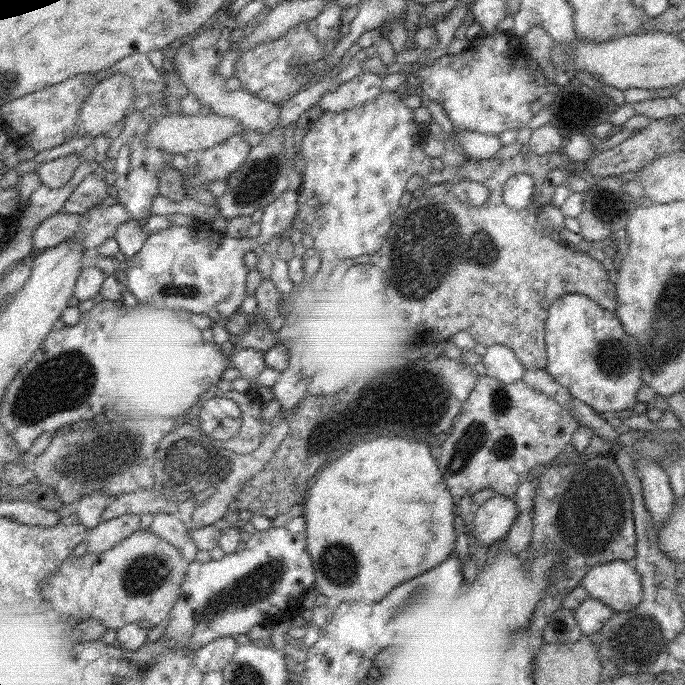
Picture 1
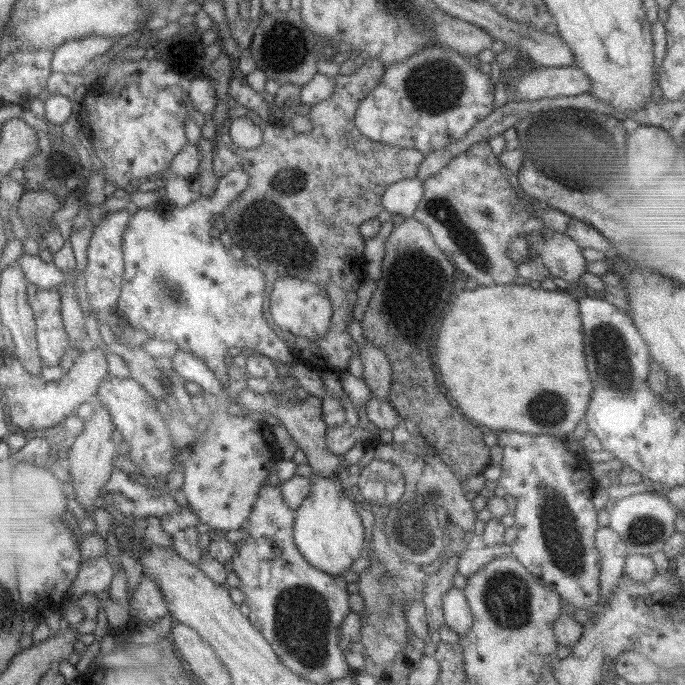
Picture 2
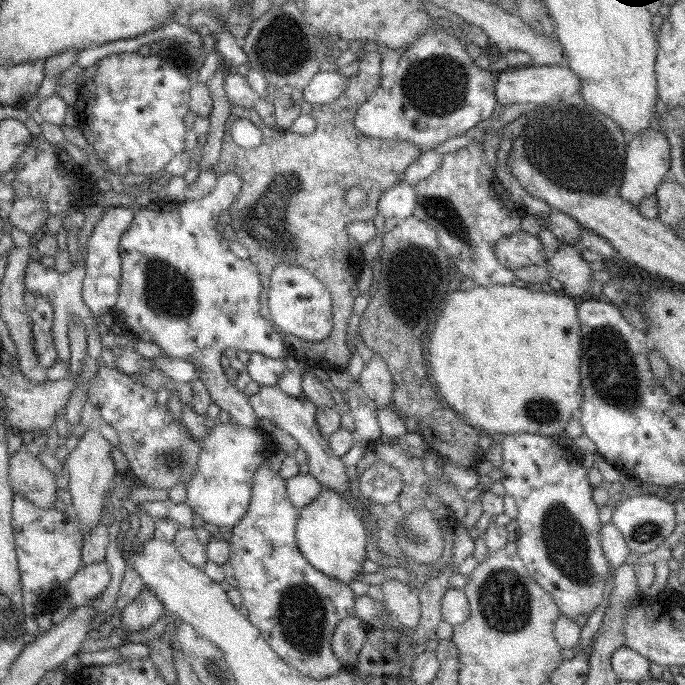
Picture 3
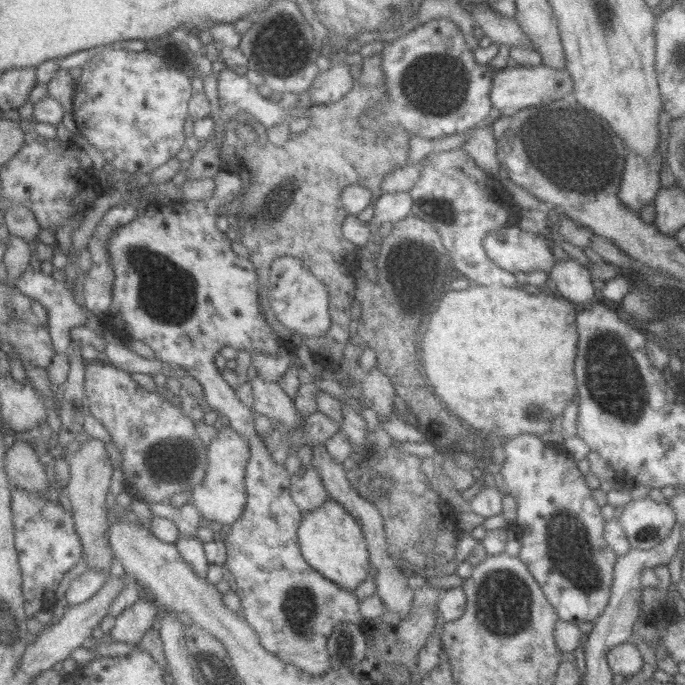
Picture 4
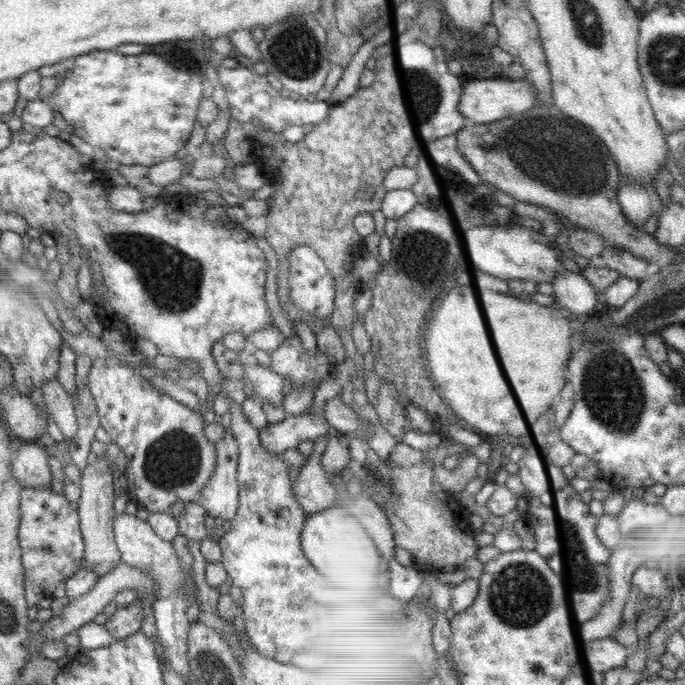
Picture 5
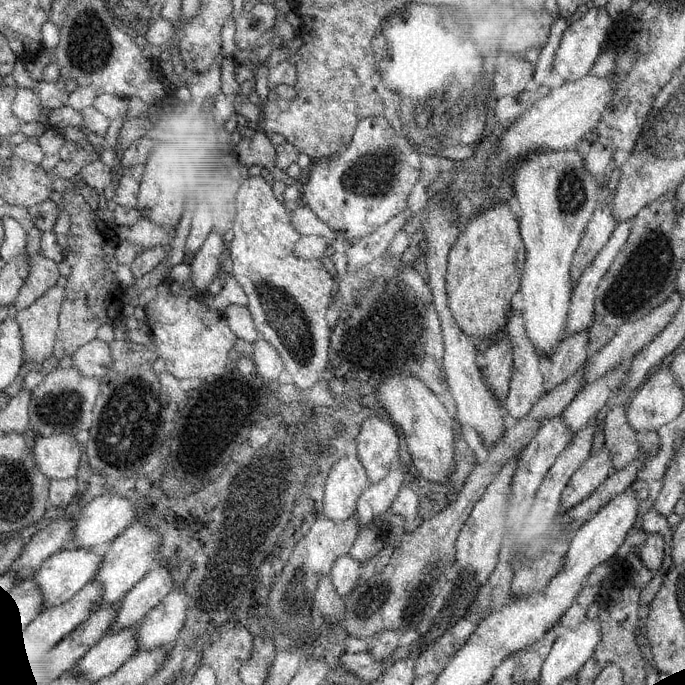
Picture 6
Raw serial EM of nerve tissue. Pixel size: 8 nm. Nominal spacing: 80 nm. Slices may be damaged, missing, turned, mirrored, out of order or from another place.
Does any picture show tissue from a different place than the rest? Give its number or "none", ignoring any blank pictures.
6

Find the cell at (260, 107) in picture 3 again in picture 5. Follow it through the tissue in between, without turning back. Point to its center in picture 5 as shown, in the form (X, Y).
(252, 100)

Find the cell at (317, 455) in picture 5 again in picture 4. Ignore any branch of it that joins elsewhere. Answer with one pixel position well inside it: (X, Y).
(308, 493)

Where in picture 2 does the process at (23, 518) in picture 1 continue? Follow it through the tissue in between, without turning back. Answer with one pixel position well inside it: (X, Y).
(423, 679)

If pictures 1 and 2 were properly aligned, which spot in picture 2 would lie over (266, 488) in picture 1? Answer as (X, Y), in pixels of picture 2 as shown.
(461, 457)

